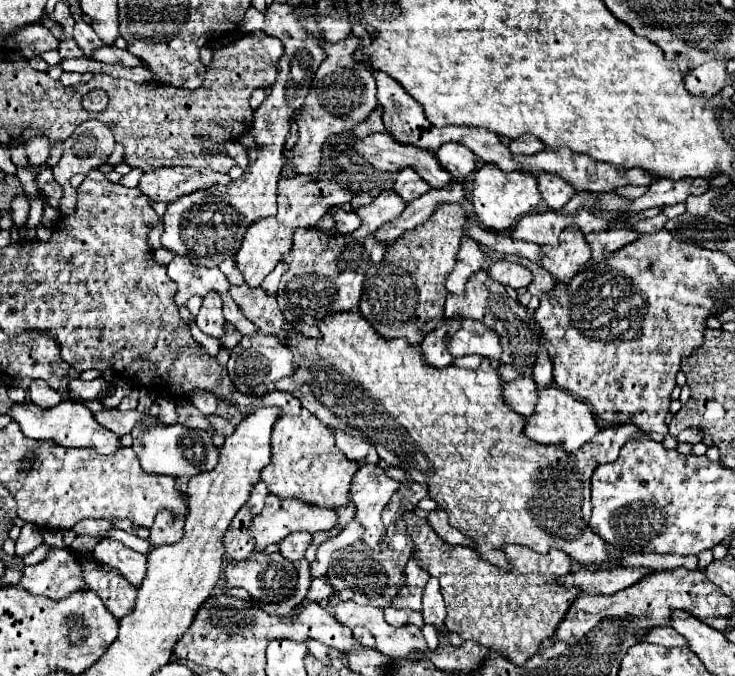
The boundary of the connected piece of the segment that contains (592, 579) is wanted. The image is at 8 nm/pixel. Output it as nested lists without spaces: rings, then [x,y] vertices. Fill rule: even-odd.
[[[605,568],[605,570],[595,570],[595,572],[579,570],[579,572],[563,576],[557,582],[563,586],[577,586],[591,594],[615,594],[635,584],[637,580],[641,580],[645,572],[649,574],[651,568]]]

